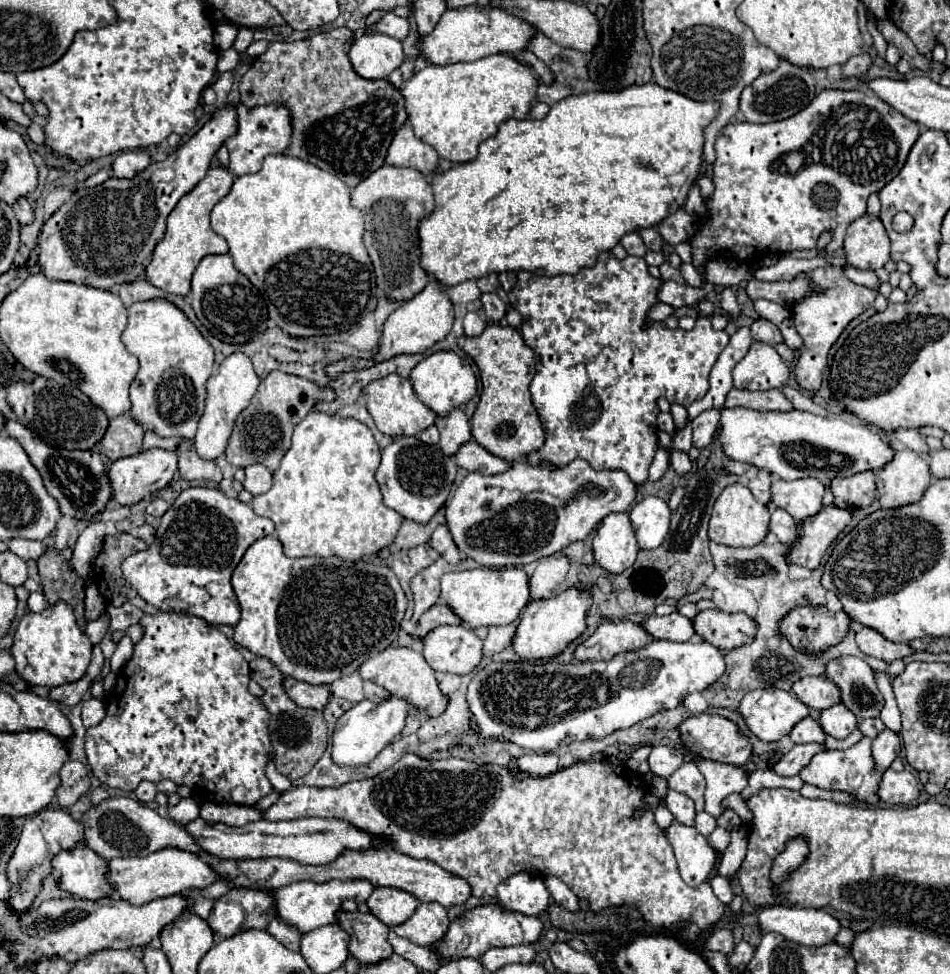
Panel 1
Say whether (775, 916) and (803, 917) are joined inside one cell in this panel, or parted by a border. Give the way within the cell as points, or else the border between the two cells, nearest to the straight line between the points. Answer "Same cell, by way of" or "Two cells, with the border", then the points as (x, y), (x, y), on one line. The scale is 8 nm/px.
Same cell, by way of (788, 915)

